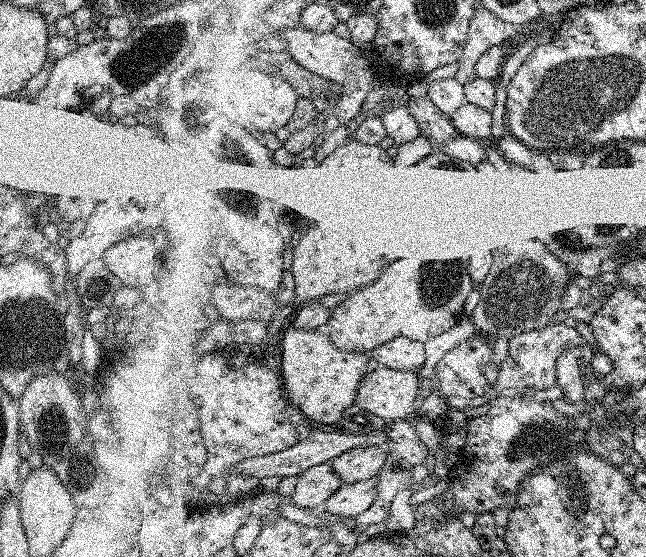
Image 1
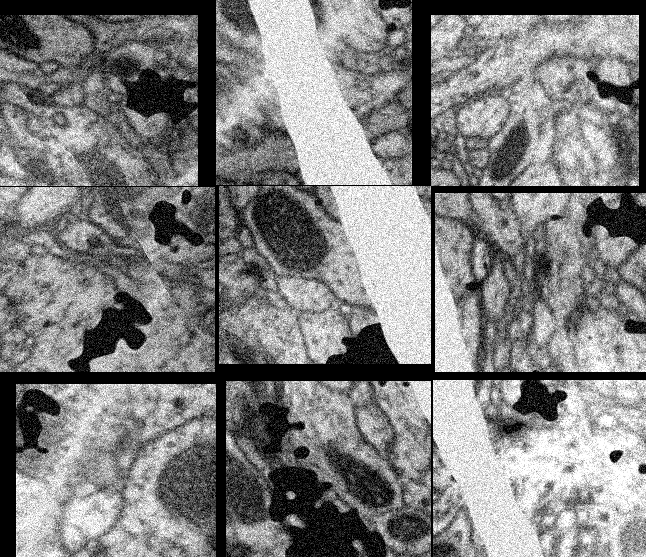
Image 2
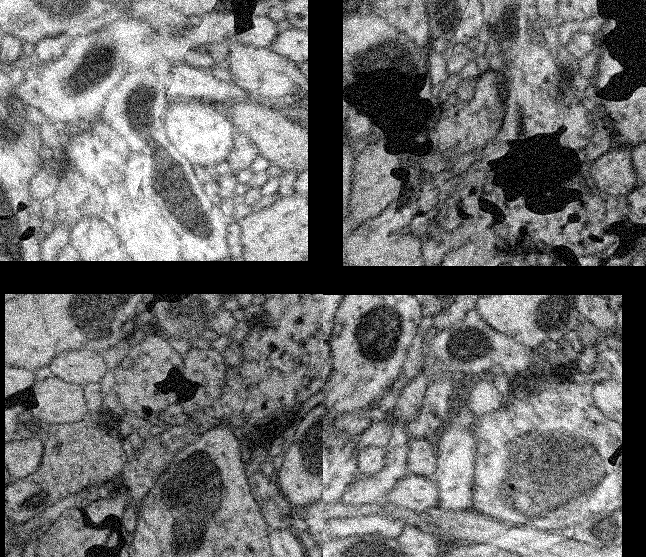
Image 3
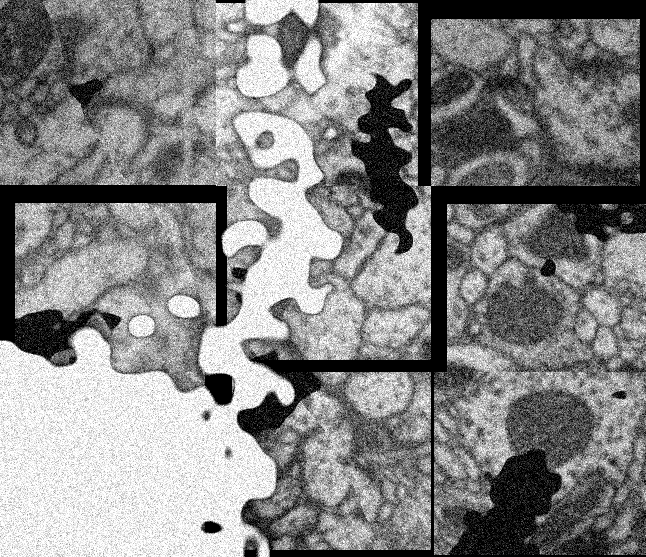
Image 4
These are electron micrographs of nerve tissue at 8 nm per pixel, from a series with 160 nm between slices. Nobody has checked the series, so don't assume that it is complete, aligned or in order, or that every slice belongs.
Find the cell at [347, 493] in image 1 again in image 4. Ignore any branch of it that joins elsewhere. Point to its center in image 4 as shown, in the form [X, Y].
[301, 518]

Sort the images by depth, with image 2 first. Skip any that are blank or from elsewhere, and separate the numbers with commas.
2, 3, 1, 4

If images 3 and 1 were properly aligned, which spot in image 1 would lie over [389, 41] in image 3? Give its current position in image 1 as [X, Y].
[33, 312]

